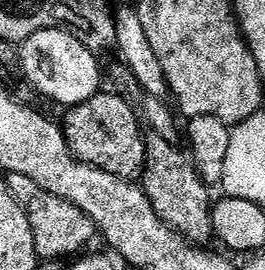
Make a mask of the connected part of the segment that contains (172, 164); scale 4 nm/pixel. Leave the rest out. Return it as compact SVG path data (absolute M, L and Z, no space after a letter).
M149 135L144 141L142 187L150 198L150 206L158 218L162 218L162 222L166 222L192 244L208 246L213 243L216 235L212 221L214 200L208 197L209 185L200 177L191 155L183 147L166 142L161 136Z

